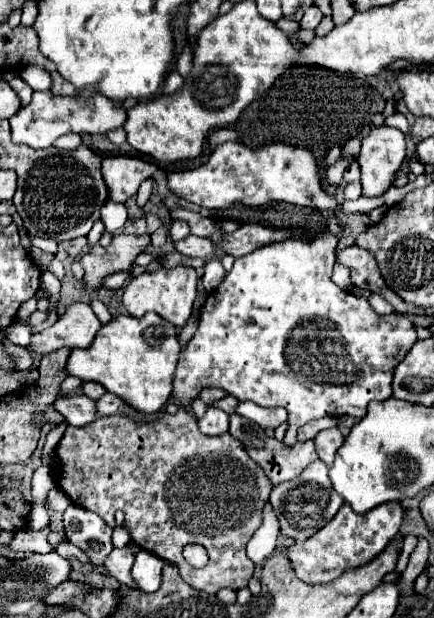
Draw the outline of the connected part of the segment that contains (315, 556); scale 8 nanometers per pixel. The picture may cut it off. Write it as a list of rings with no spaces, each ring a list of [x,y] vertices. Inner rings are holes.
[[[397,501],[381,503],[379,507],[367,513],[355,513],[347,503],[337,511],[337,515],[327,523],[327,527],[319,529],[305,543],[295,543],[285,549],[287,559],[291,561],[295,575],[305,583],[329,583],[341,577],[347,569],[363,567],[371,563],[387,545],[395,539],[403,523],[403,509]]]

